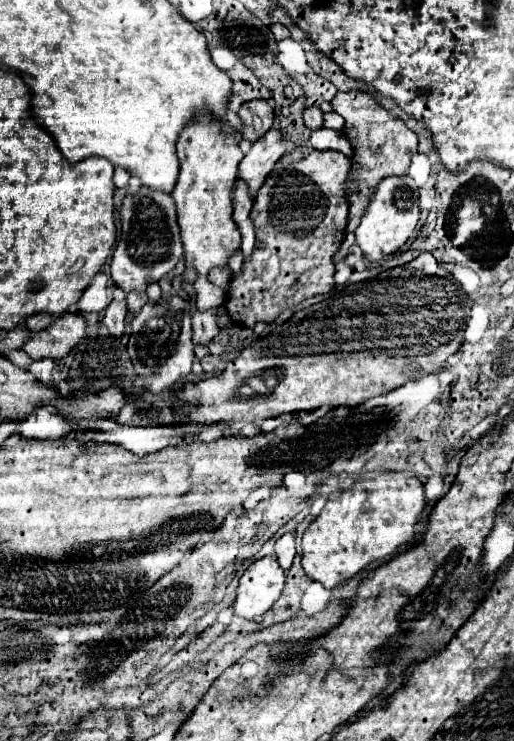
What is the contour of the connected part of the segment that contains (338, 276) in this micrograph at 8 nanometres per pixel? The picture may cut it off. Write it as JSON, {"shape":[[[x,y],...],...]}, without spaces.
{"shape":[[[339,260],[335,264],[335,282],[337,282],[337,286],[343,286],[347,282],[347,278],[351,276],[351,272],[353,272],[351,266],[347,266],[345,260]]]}

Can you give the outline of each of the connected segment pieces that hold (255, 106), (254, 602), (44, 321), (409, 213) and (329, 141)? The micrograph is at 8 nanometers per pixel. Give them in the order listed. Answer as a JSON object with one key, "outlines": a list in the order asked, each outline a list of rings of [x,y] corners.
{"outlines":[[[[251,100],[241,104],[239,108],[239,132],[243,140],[255,142],[259,136],[263,136],[275,122],[275,112],[271,100]]],[[[265,556],[253,562],[241,576],[237,598],[233,602],[235,614],[243,618],[263,616],[281,596],[285,584],[285,570],[277,564],[277,558]]],[[[41,312],[41,314],[33,314],[33,316],[29,316],[25,324],[27,324],[29,332],[41,332],[41,330],[45,330],[51,322],[53,322],[53,316]]],[[[389,176],[377,184],[369,208],[365,210],[361,224],[355,232],[355,242],[371,262],[379,262],[385,256],[397,252],[413,234],[419,220],[419,194],[417,184],[409,176]]],[[[319,128],[319,130],[315,130],[311,134],[311,142],[313,142],[313,148],[319,148],[319,150],[339,150],[339,152],[351,156],[351,144],[349,144],[349,140],[341,132]]]]}

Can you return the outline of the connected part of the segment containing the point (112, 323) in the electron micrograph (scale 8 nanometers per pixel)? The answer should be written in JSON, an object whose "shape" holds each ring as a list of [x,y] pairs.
{"shape":[[[113,300],[105,312],[105,318],[103,318],[103,324],[109,328],[111,334],[123,334],[125,330],[125,316],[127,316],[127,304],[125,300],[117,302]]]}

